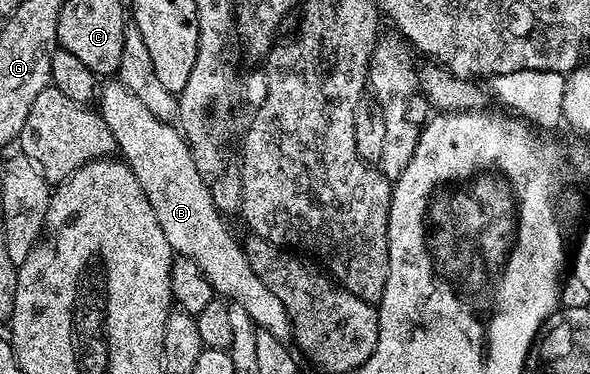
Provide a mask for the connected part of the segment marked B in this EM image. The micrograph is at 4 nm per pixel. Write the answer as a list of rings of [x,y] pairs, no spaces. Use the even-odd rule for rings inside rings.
[[[109,78],[100,85],[98,102],[97,110],[110,127],[122,159],[139,178],[139,186],[147,194],[147,202],[151,202],[151,210],[155,210],[155,218],[159,218],[159,226],[174,254],[191,258],[207,274],[214,293],[243,306],[262,333],[282,342],[292,341],[293,327],[283,302],[251,270],[242,241],[229,233],[226,217],[215,206],[213,189],[199,166],[195,166],[189,143],[180,131],[172,123],[155,118],[120,79]]]

